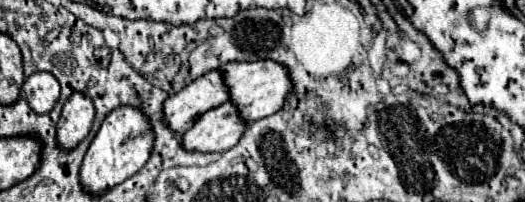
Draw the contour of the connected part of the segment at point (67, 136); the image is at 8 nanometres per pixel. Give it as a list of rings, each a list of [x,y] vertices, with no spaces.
[[[83,93],[71,95],[57,123],[57,147],[65,151],[75,149],[89,135],[93,117],[95,107],[91,99],[87,99]]]

